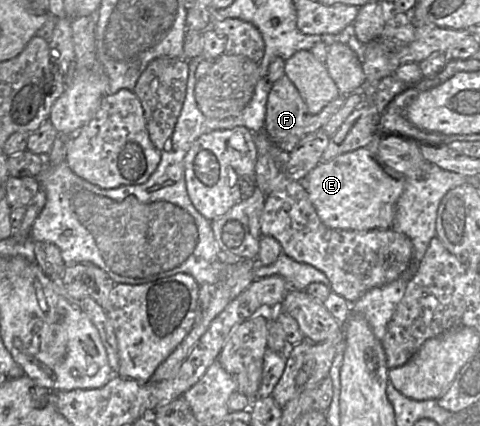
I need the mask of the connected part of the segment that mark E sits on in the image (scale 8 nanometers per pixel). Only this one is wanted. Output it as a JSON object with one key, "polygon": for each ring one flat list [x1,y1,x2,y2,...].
{"polygon":[[366,146,341,154,329,162,319,163,303,180,309,199,322,223,331,229,368,231,391,229,395,217,396,203,401,196,406,177,380,163,374,154,374,146]]}

